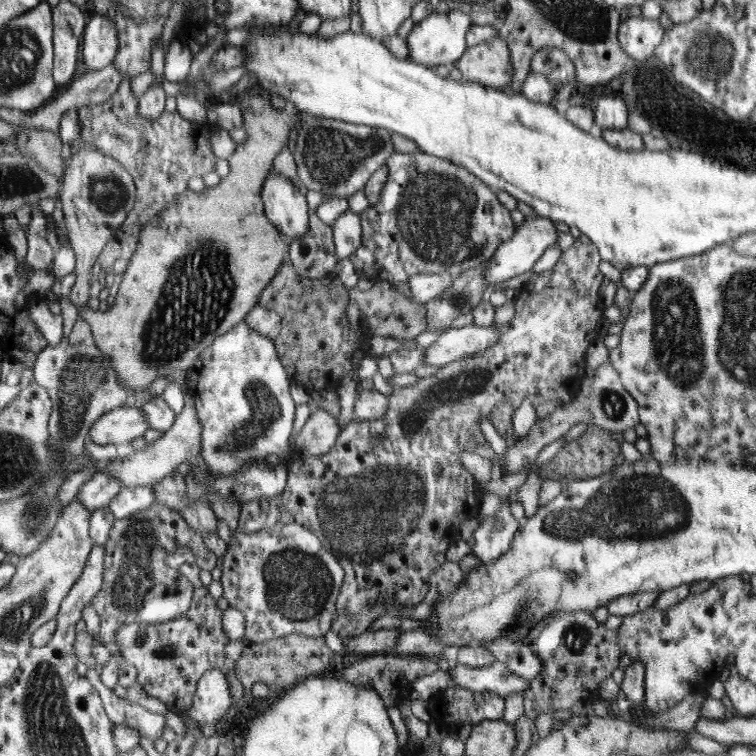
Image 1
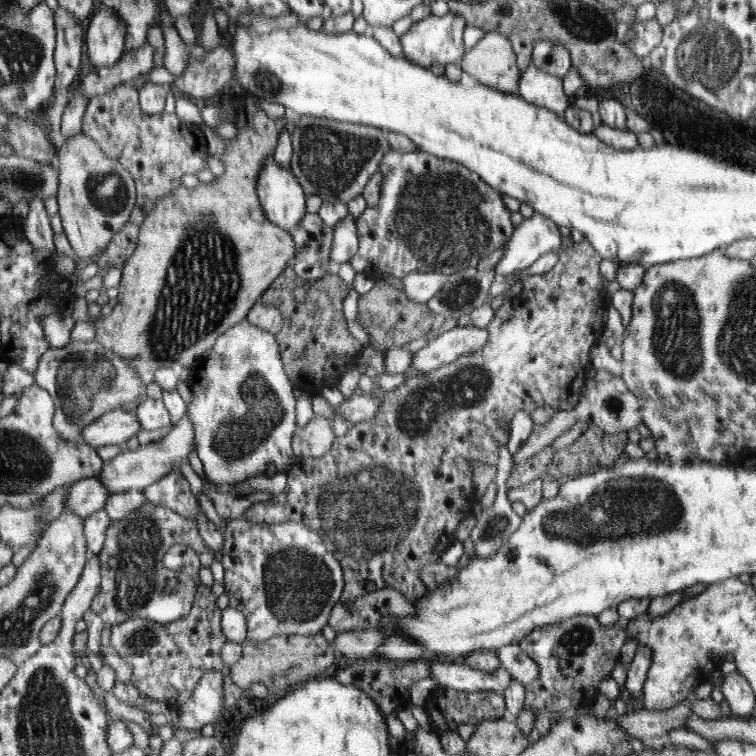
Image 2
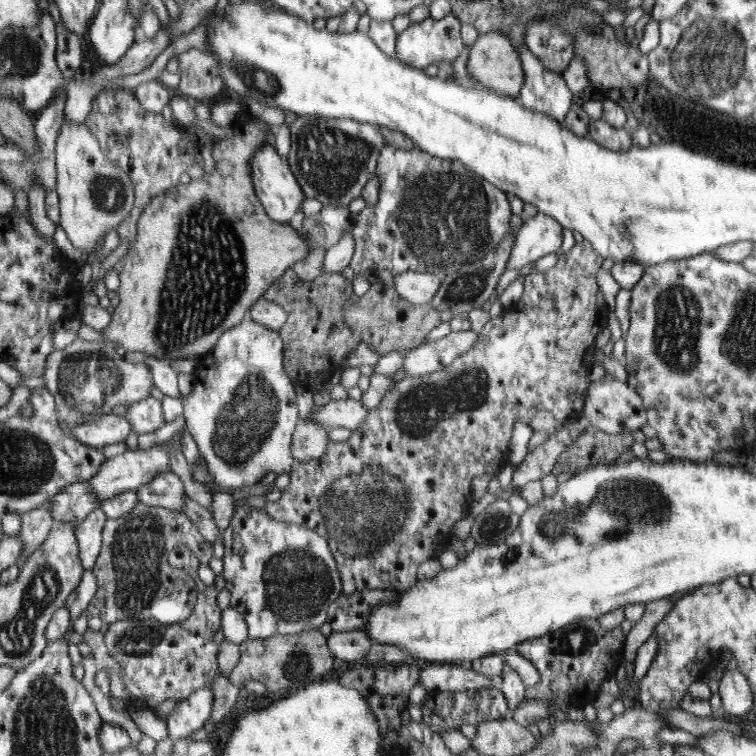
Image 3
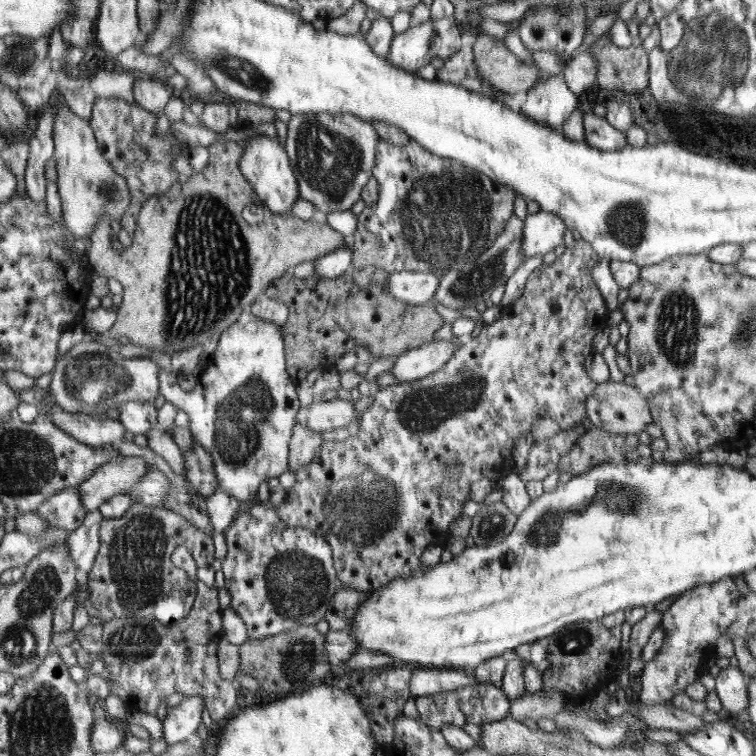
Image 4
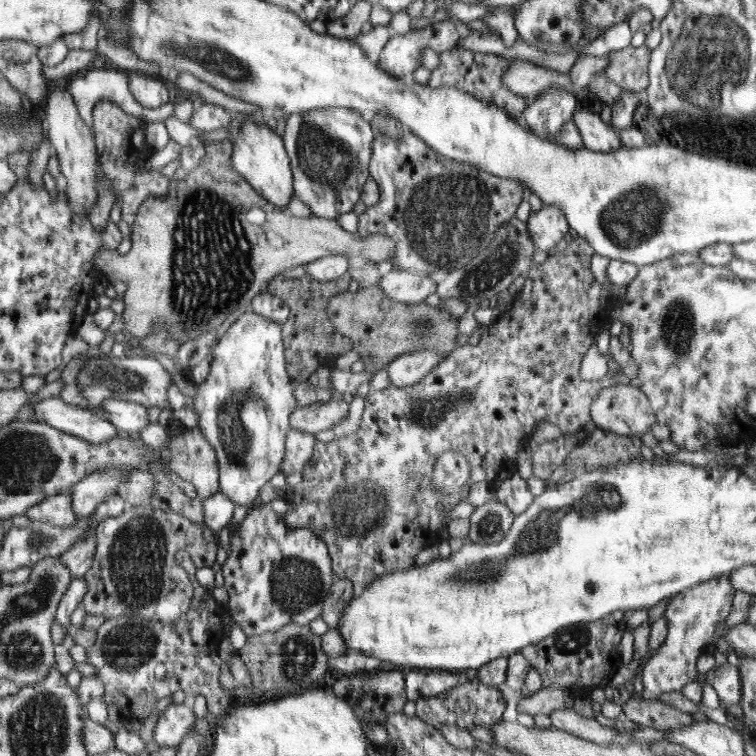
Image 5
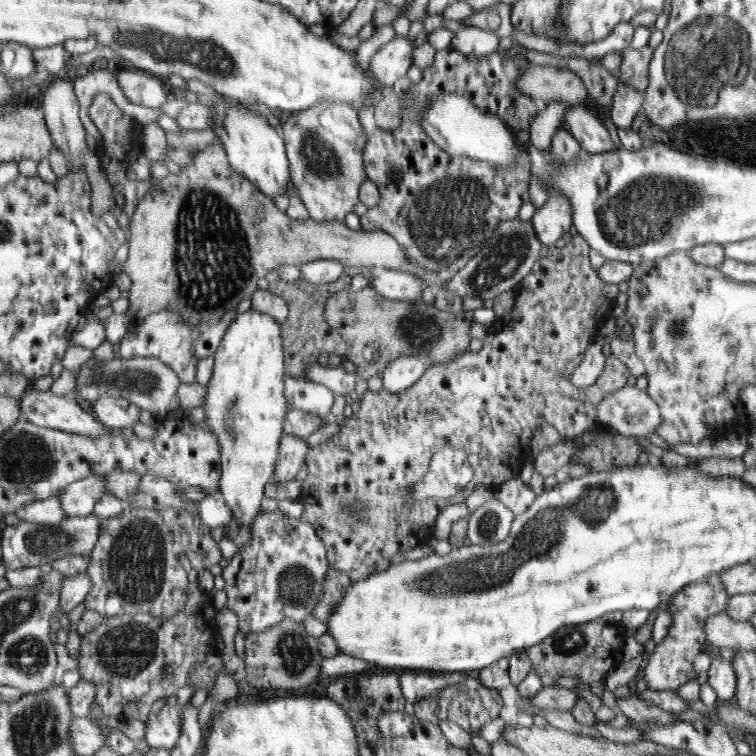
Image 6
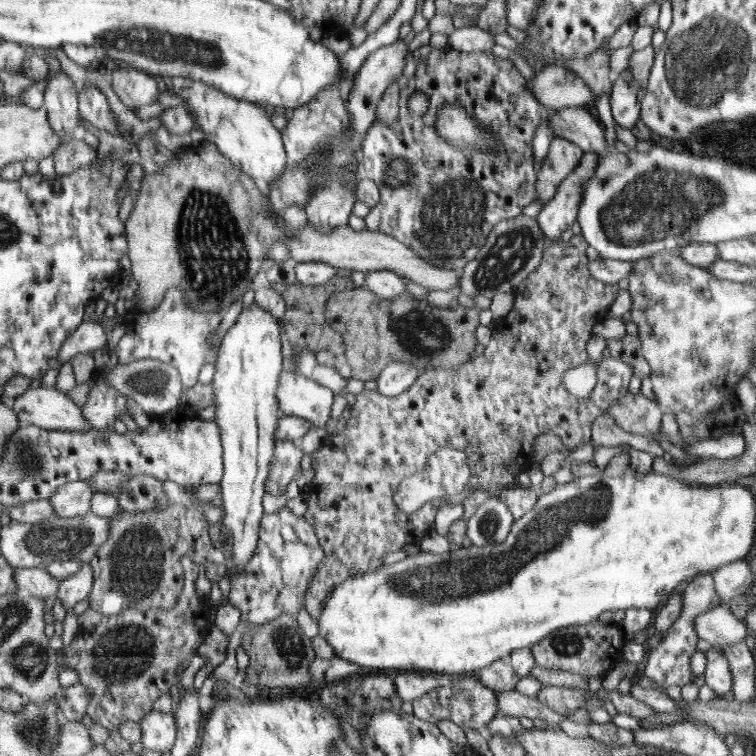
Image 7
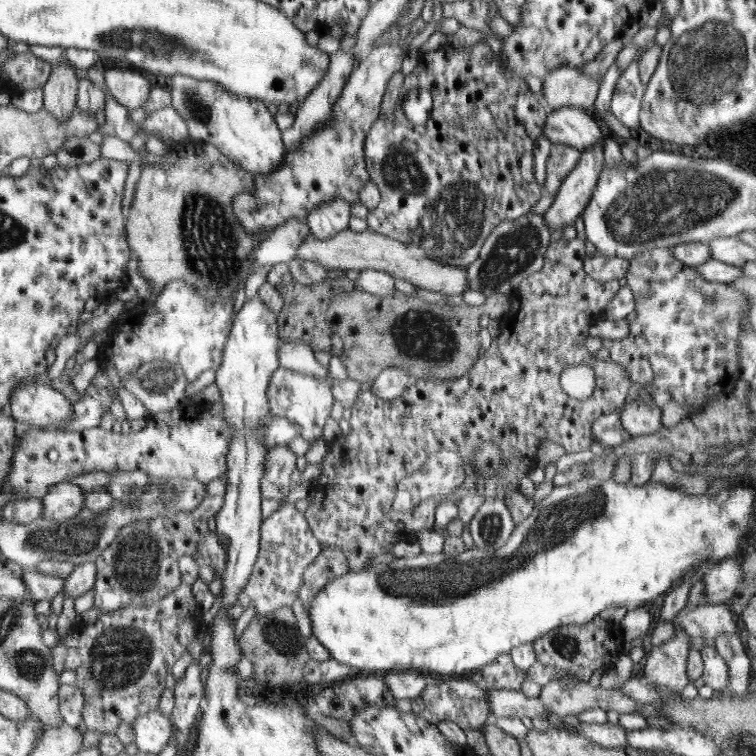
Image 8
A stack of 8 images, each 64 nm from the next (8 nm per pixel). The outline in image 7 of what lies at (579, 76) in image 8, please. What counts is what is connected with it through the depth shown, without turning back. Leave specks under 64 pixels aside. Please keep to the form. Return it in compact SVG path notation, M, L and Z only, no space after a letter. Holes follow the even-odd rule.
M548 65L535 71L527 88L539 97L544 105L557 111L566 107L583 107L595 97L583 79L565 65Z

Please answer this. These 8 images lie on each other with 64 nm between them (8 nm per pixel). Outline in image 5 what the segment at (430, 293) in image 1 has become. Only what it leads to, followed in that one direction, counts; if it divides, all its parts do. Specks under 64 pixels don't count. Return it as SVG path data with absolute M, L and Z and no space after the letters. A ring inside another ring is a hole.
M391 269L383 270L378 288L395 301L416 306L425 303L430 292L436 290L434 280L427 274Z

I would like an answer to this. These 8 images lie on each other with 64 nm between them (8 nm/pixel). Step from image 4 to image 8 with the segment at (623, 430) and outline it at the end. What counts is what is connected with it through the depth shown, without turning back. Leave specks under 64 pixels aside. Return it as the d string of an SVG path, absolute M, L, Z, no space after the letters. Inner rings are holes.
M628 401L620 411L620 422L633 437L651 435L663 427L661 409L640 401Z

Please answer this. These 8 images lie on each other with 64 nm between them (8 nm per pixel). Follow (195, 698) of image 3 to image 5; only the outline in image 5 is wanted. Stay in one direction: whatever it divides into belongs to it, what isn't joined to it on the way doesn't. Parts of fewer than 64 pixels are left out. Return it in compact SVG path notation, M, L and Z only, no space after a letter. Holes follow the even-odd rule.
M172 702L158 717L153 741L160 747L178 747L184 741L184 736L190 735L196 720L192 706Z

